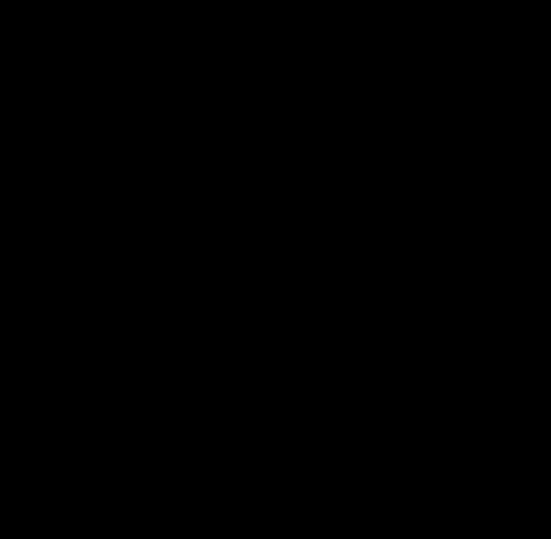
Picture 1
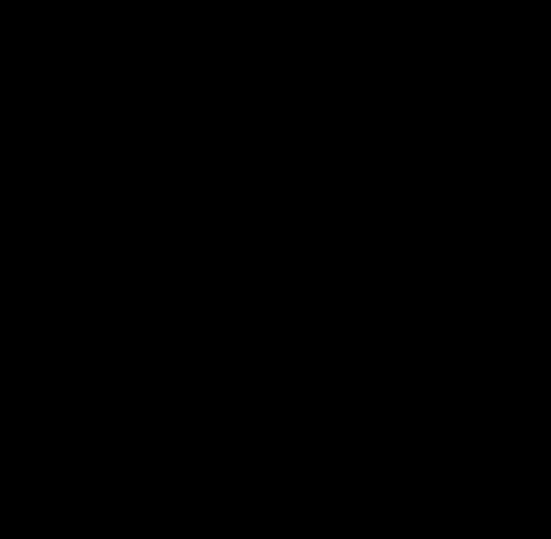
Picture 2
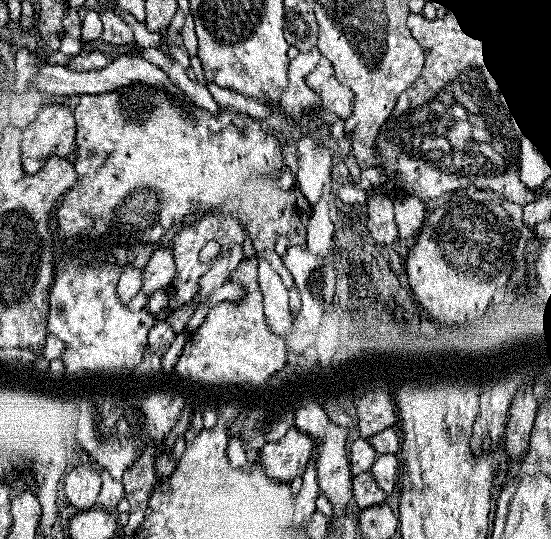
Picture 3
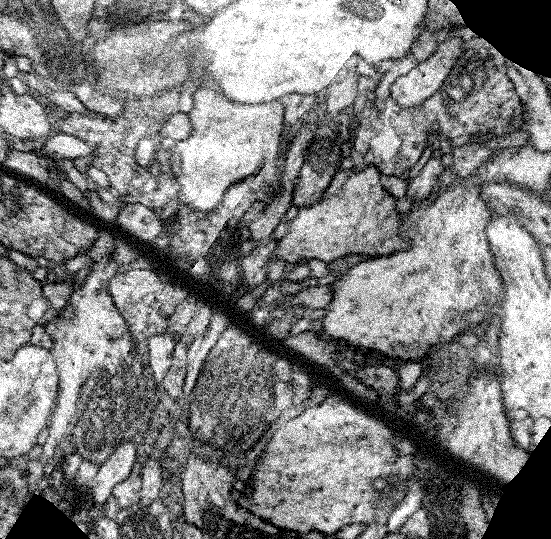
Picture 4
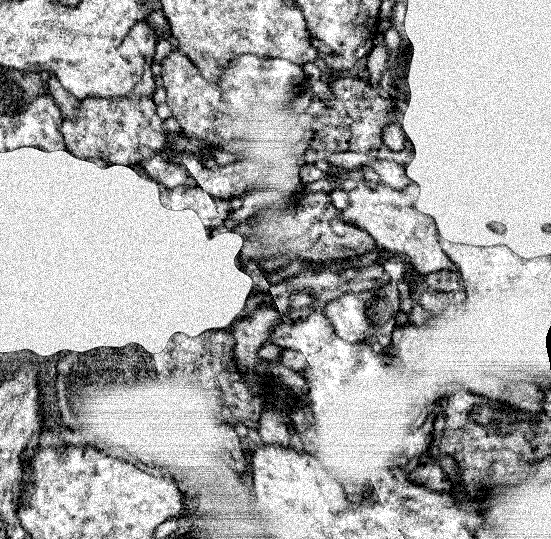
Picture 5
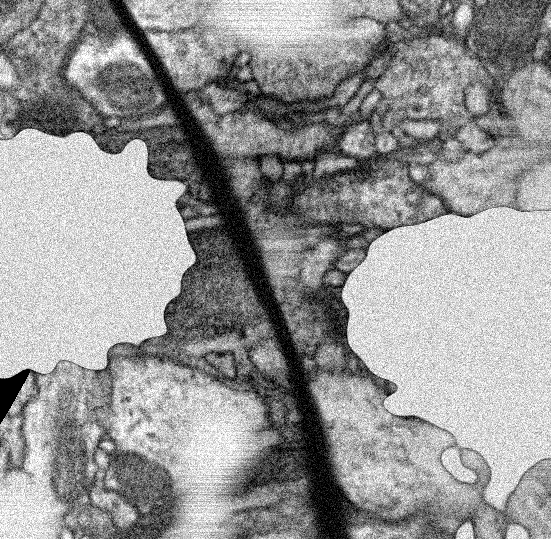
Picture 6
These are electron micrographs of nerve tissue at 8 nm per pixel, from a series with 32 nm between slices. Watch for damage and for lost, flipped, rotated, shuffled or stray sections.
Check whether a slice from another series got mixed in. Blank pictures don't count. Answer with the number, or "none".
3

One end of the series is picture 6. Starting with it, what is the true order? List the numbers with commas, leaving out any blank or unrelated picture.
6, 5, 4

